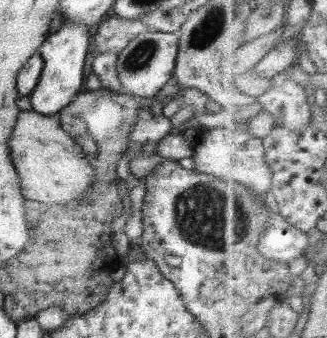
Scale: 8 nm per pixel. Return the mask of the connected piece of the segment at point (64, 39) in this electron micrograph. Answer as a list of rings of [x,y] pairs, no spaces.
[[[66,21],[59,31],[45,38],[39,48],[44,59],[42,73],[36,89],[30,94],[32,111],[40,115],[56,117],[80,93],[84,86],[84,66],[90,48],[90,28],[80,23]]]

